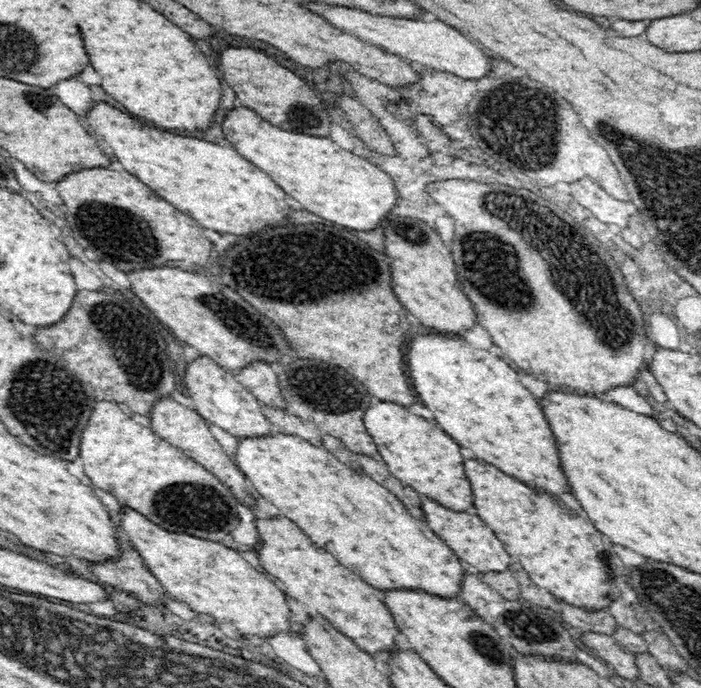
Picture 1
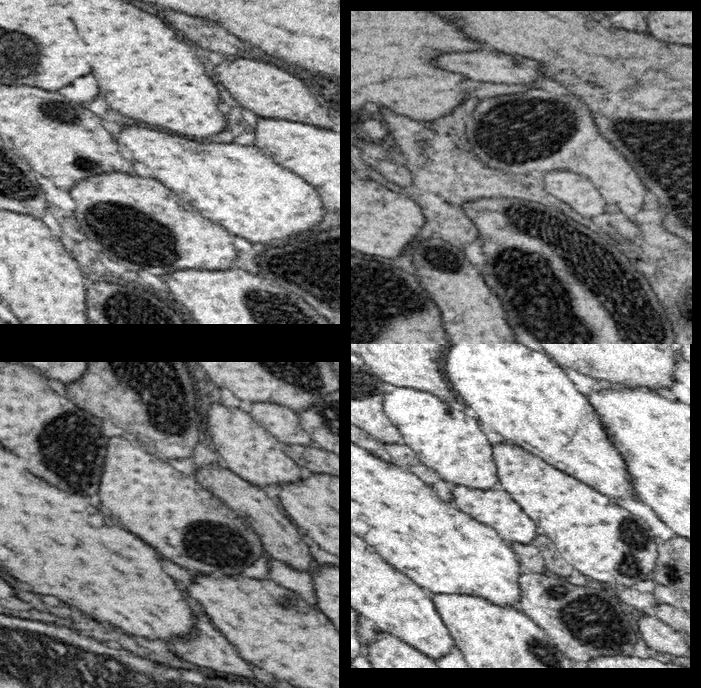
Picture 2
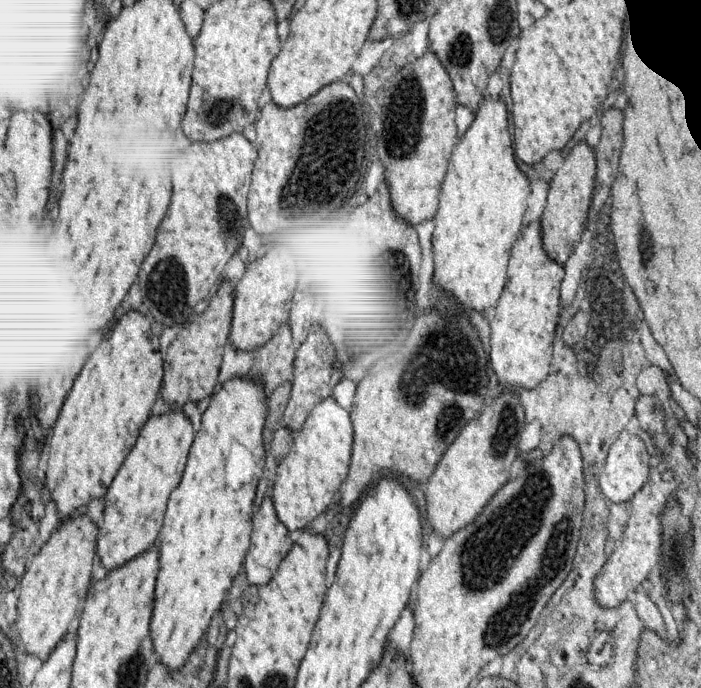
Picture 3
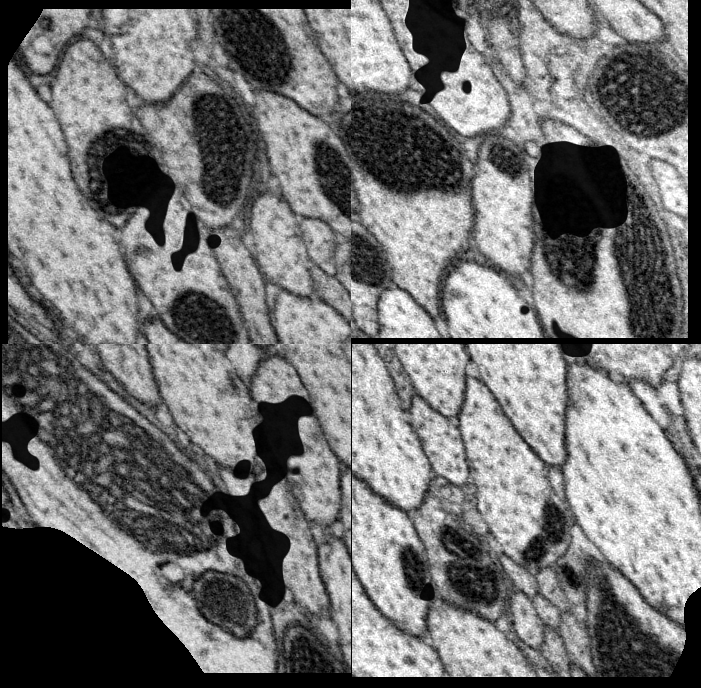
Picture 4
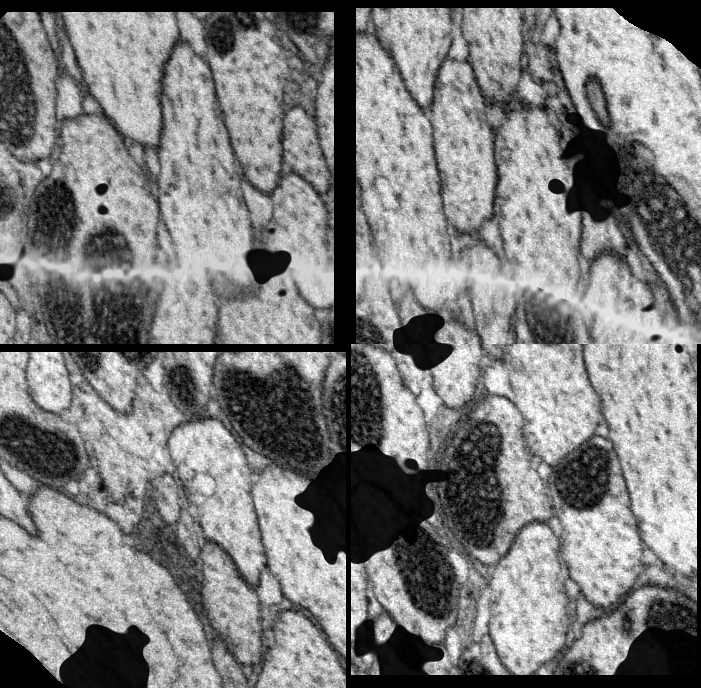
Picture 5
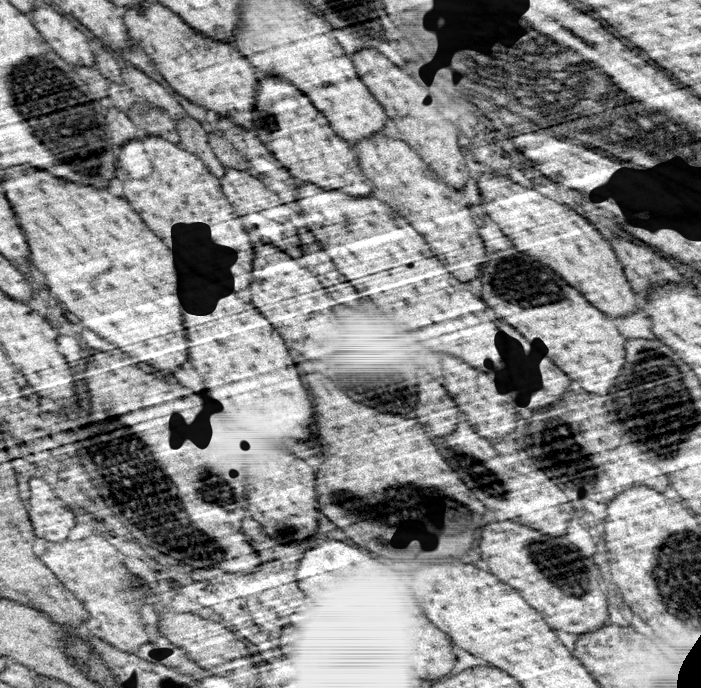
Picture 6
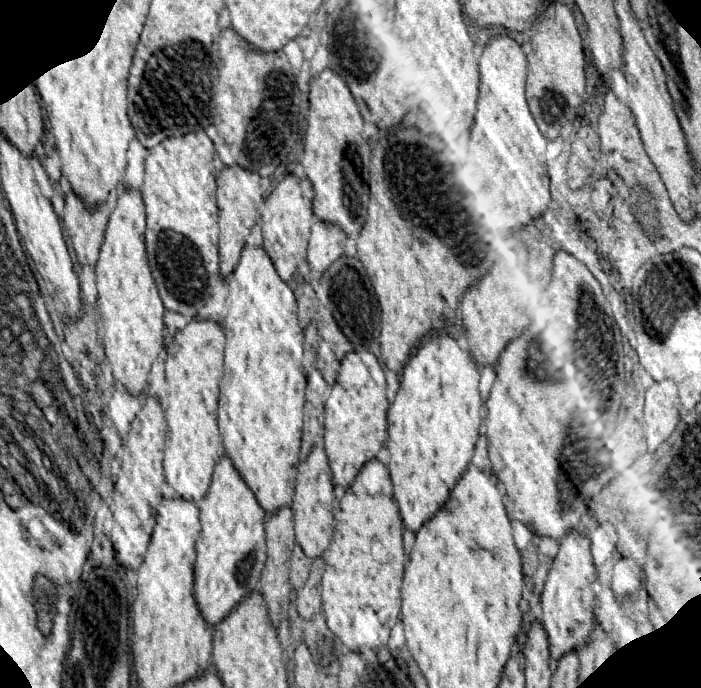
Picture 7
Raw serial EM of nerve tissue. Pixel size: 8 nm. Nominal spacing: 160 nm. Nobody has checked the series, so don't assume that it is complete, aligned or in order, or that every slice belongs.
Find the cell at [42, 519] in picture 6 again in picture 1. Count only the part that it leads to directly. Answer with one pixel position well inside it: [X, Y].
[605, 208]

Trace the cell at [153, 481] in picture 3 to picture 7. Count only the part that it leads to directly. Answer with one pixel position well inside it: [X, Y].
[193, 369]

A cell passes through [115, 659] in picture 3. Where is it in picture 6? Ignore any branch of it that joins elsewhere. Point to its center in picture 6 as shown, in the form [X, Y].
[300, 138]

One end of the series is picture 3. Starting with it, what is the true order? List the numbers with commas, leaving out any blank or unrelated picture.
3, 5, 2, 4, 1, 7, 6

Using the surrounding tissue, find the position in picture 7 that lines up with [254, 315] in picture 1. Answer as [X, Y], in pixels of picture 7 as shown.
[369, 216]

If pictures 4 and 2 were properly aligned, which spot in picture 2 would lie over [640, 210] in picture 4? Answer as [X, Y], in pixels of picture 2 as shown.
[564, 228]

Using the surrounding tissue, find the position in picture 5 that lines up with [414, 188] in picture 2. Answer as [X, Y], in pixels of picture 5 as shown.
[164, 481]

